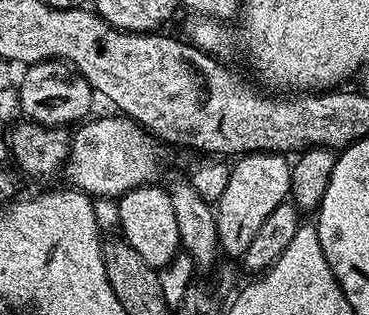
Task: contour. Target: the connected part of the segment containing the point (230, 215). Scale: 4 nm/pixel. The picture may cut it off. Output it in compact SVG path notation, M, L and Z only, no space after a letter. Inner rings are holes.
M250 152L230 167L229 174L227 188L215 203L217 242L224 255L226 252L233 256L229 258L239 258L247 246L251 246L259 226L263 226L271 210L290 199L291 164L284 155L276 152Z

